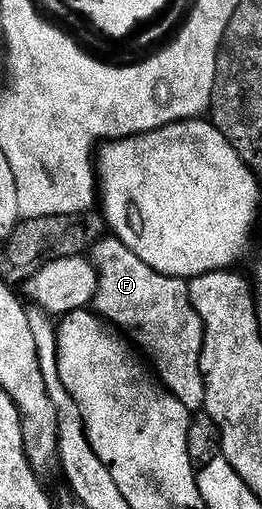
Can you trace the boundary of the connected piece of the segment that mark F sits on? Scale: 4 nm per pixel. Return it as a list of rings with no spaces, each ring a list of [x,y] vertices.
[[[113,234],[95,241],[89,259],[99,275],[93,301],[94,311],[126,333],[130,343],[146,357],[155,375],[175,395],[177,402],[181,402],[181,406],[185,406],[192,414],[198,413],[205,402],[205,382],[199,365],[203,349],[203,323],[191,301],[188,281],[153,270],[153,266],[141,262],[141,258],[137,258],[137,254],[133,254],[133,250],[129,250],[129,246],[122,244]]]

